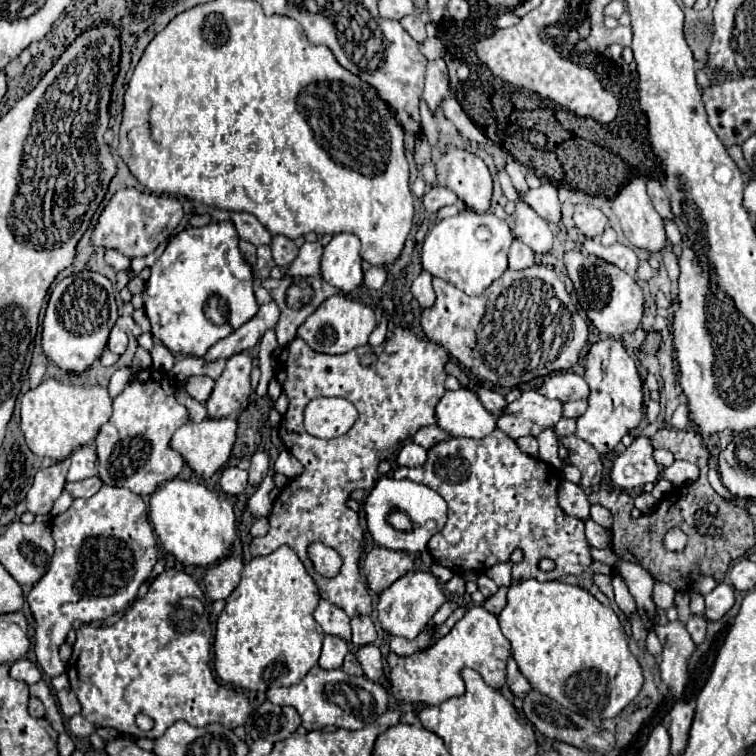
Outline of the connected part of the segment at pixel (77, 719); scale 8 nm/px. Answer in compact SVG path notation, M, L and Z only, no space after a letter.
M74 715L74 717L70 719L70 731L72 731L76 737L88 737L88 735L92 735L92 733L96 731L96 727L94 727L90 721L86 721L82 715Z

